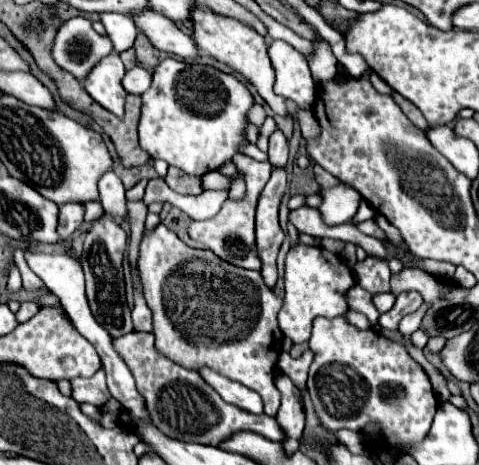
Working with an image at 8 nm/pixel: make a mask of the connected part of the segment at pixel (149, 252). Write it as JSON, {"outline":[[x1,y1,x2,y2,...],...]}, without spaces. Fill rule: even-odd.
{"outline":[[158,224,152,230,144,230,140,242,138,270,144,286,144,298,154,314,154,336,156,348,184,368,208,366,210,370,226,376,228,380,240,382,262,396,264,414,276,416,280,406,280,392,272,382,276,364,276,328,278,328,278,354,282,350,284,334,276,322,276,314,282,300,264,284,260,272,244,270,222,262,210,250,196,250,186,246,170,228]]}

